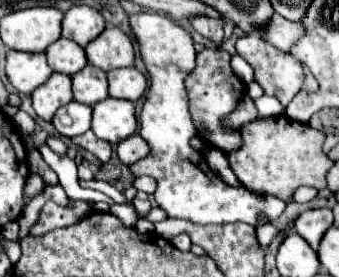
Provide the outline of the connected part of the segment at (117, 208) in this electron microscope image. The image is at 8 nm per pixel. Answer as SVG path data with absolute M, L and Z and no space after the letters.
M115 204L115 206L111 206L111 214L117 216L127 228L133 228L137 222L137 214L135 214L133 204Z

